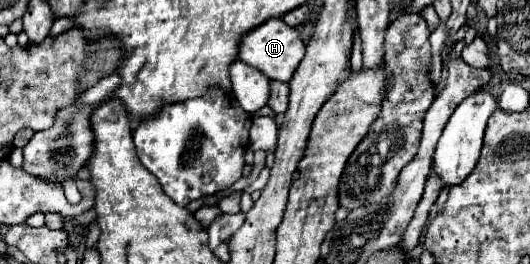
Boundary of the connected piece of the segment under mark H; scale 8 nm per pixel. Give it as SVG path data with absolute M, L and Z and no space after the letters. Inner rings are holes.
M279 17L267 19L259 27L247 31L247 37L241 37L239 41L239 59L259 71L263 71L269 79L289 81L293 71L297 69L299 61L305 55L305 41L301 39L299 31L295 27L289 27Z

